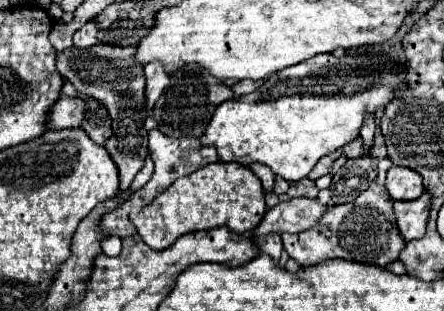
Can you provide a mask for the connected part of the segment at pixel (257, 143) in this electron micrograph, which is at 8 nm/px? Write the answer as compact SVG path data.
M313 56L303 64L273 74L257 92L239 100L231 98L223 102L207 124L205 134L201 136L201 146L215 146L223 162L239 162L243 166L261 162L269 166L275 176L281 176L289 182L297 182L311 172L319 158L335 152L337 148L359 136L359 128L363 124L365 114L387 106L389 100L403 94L403 88L403 68L393 68L391 62L379 56Z

